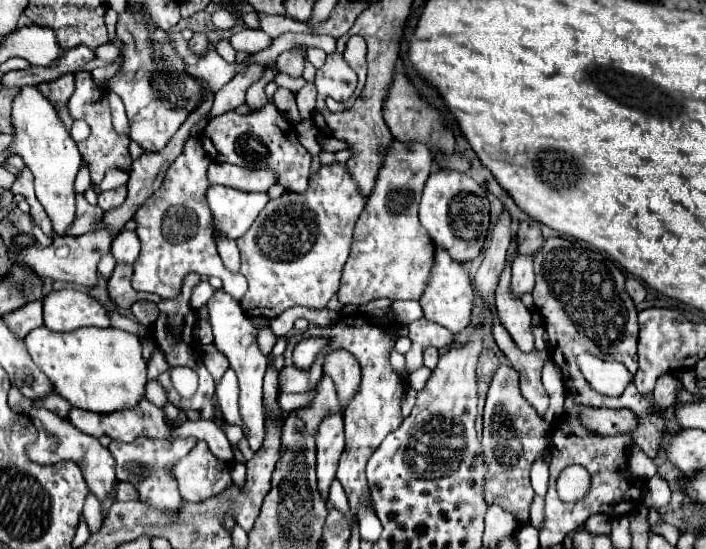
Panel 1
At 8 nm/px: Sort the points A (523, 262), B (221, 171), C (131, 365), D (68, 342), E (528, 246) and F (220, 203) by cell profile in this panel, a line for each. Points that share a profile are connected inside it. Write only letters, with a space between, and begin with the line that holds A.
A
B
C D
E
F

